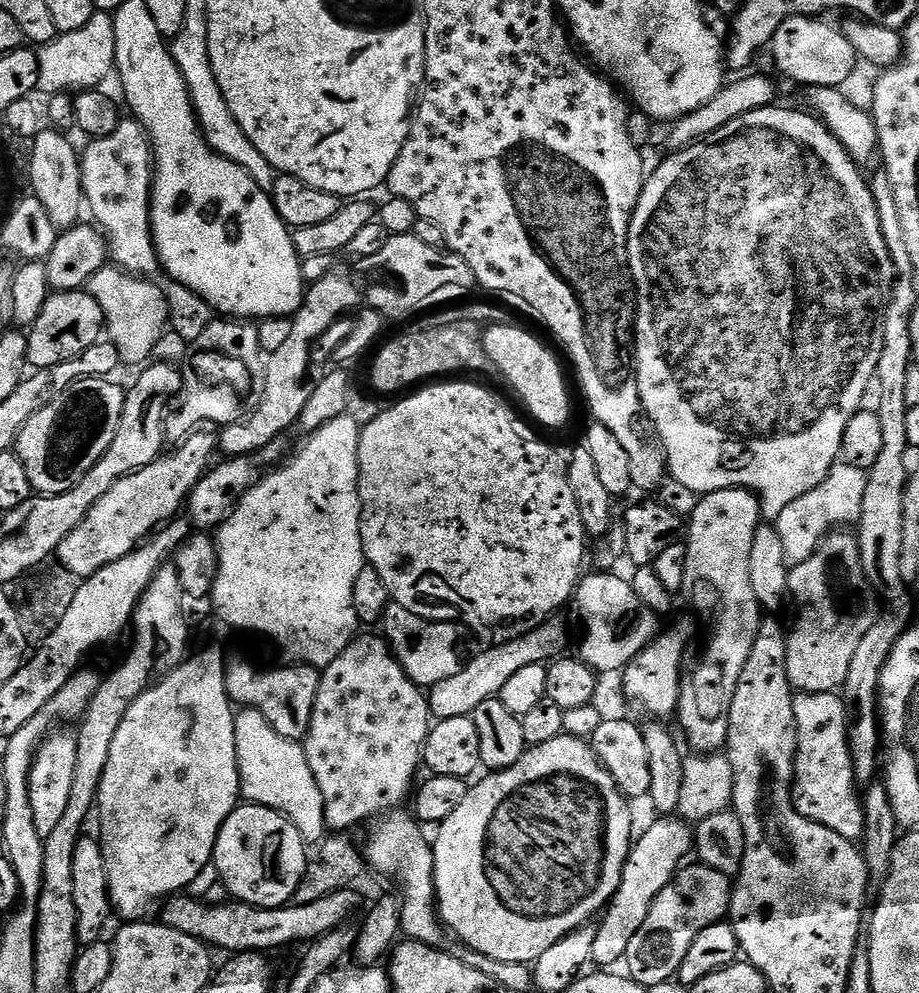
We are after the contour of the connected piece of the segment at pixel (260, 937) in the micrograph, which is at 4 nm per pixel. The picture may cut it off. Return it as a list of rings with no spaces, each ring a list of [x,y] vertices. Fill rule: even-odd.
[[[345,890],[326,894],[318,902],[293,903],[283,908],[253,908],[251,904],[225,902],[209,904],[203,899],[191,900],[188,894],[177,894],[159,909],[159,923],[178,930],[190,938],[200,940],[212,948],[221,948],[230,954],[242,952],[271,953],[271,948],[284,948],[287,944],[300,944],[318,939],[330,930],[343,928],[356,912],[355,891]]]

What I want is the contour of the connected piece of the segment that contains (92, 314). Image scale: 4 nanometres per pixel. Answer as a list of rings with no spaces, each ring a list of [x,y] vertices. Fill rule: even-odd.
[[[87,290],[79,292],[52,292],[42,314],[30,325],[32,332],[26,339],[28,363],[33,369],[58,366],[78,358],[95,344],[101,343],[105,335],[105,320],[102,308],[91,297]]]

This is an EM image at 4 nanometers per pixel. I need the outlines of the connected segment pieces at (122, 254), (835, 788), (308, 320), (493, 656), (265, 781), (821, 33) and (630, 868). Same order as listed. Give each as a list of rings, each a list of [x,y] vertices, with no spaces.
[[[134,118],[121,119],[114,134],[93,139],[80,156],[83,203],[92,211],[95,227],[108,241],[108,255],[115,267],[135,277],[152,278],[161,271],[160,255],[152,240],[152,178],[154,152],[144,129]]]
[[[797,691],[792,705],[796,723],[796,774],[792,777],[794,806],[798,814],[834,830],[834,834],[859,841],[864,834],[864,806],[852,769],[844,697],[836,692]]]
[[[339,270],[331,271],[305,291],[304,303],[291,317],[292,329],[288,337],[267,357],[264,366],[262,399],[247,413],[243,422],[221,427],[218,432],[218,448],[225,457],[250,456],[265,448],[271,440],[281,439],[288,427],[295,425],[302,414],[302,406],[310,402],[313,385],[308,384],[308,367],[312,364],[312,343],[339,318],[362,300],[362,292],[352,285],[348,276]]]
[[[564,618],[545,620],[525,636],[513,636],[503,642],[493,643],[484,653],[473,655],[472,661],[462,670],[462,674],[454,674],[454,678],[446,678],[446,682],[438,682],[427,693],[429,713],[437,721],[446,718],[462,718],[471,716],[473,710],[482,706],[482,702],[499,697],[502,686],[515,672],[525,666],[551,662],[561,655],[560,652],[570,642],[570,622]]]
[[[248,706],[236,712],[236,757],[240,794],[247,803],[261,804],[288,817],[303,836],[305,845],[316,846],[325,839],[328,823],[322,790],[318,790],[318,782],[314,782],[303,747],[295,740],[282,738],[255,707]]]
[[[789,16],[773,34],[770,52],[776,64],[792,80],[818,88],[840,88],[858,65],[854,46],[839,27],[831,28],[823,19],[811,16]]]
[[[656,818],[644,833],[635,837],[628,861],[622,870],[622,882],[615,885],[612,901],[599,917],[596,929],[598,938],[594,938],[591,963],[596,966],[612,966],[625,959],[630,941],[638,930],[642,930],[642,922],[646,922],[646,914],[650,914],[650,906],[654,906],[654,898],[666,890],[673,876],[680,871],[689,859],[694,848],[694,832],[683,819]]]

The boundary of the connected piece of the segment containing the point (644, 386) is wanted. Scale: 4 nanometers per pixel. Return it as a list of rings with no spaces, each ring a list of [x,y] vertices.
[[[773,106],[773,107],[771,107],[771,108],[759,108],[759,109],[758,109],[758,110],[754,110],[754,111],[753,111],[753,112],[751,112],[751,113],[750,113],[750,114],[742,114],[742,118],[734,118],[734,122],[730,122],[730,123],[729,123],[729,124],[727,124],[727,125],[726,125],[726,126],[722,126],[722,127],[721,127],[721,128],[720,128],[720,129],[719,129],[719,130],[717,130],[717,131],[716,131],[716,132],[715,132],[715,133],[714,133],[714,134],[710,134],[710,135],[709,135],[709,136],[708,136],[708,137],[706,137],[706,139],[705,139],[705,140],[700,140],[700,141],[699,141],[699,142],[697,142],[697,144],[695,144],[695,145],[694,145],[694,146],[690,146],[690,147],[689,147],[689,148],[687,148],[687,149],[686,149],[686,150],[682,150],[682,151],[681,151],[681,152],[673,152],[673,153],[671,153],[671,155],[669,155],[669,156],[668,156],[668,157],[667,157],[667,158],[668,158],[668,159],[669,159],[669,160],[664,160],[664,161],[662,161],[662,162],[661,162],[661,164],[660,164],[660,165],[658,165],[658,166],[657,166],[657,168],[656,168],[656,169],[654,169],[654,170],[653,170],[653,172],[652,172],[652,169],[651,169],[651,172],[650,172],[650,175],[649,175],[649,176],[648,176],[648,177],[647,177],[647,179],[645,179],[645,182],[644,182],[644,188],[643,188],[643,189],[642,189],[642,190],[641,190],[641,192],[640,192],[640,197],[639,197],[639,198],[638,198],[638,202],[637,202],[637,203],[636,203],[636,209],[635,209],[635,210],[633,210],[633,212],[632,212],[632,224],[631,224],[631,226],[630,226],[630,227],[629,227],[629,228],[628,228],[628,239],[629,239],[629,242],[628,242],[628,253],[627,253],[627,256],[626,256],[626,264],[627,264],[627,267],[628,267],[628,268],[629,268],[629,269],[630,269],[630,275],[631,275],[631,277],[632,277],[632,279],[633,279],[633,281],[634,281],[634,287],[635,287],[635,290],[636,290],[636,323],[635,323],[635,325],[634,325],[634,367],[635,367],[635,369],[636,369],[636,381],[637,381],[637,382],[638,382],[638,394],[639,394],[639,395],[640,395],[640,397],[641,397],[641,398],[642,398],[642,406],[643,406],[643,407],[644,407],[644,412],[645,412],[645,414],[647,414],[647,415],[648,415],[648,418],[649,418],[649,420],[651,420],[651,421],[652,421],[652,425],[654,425],[654,427],[656,427],[656,435],[657,435],[657,436],[659,436],[659,437],[660,437],[660,445],[662,445],[662,447],[664,447],[664,452],[665,452],[665,458],[666,458],[666,460],[667,460],[667,475],[668,475],[668,476],[669,476],[669,477],[671,477],[671,479],[673,479],[673,480],[677,480],[677,482],[679,482],[679,483],[680,483],[680,485],[681,485],[681,486],[682,486],[682,487],[683,487],[683,488],[685,488],[685,489],[686,489],[686,490],[694,490],[694,491],[695,491],[695,492],[697,492],[697,493],[698,493],[698,494],[707,494],[707,493],[710,493],[710,492],[717,492],[717,491],[718,491],[718,490],[726,490],[726,489],[727,489],[727,488],[746,488],[746,489],[749,489],[749,490],[751,490],[751,491],[753,491],[753,492],[755,492],[755,493],[756,493],[756,495],[757,495],[757,497],[758,497],[758,499],[759,499],[759,502],[760,502],[760,510],[761,510],[761,513],[763,513],[763,515],[764,515],[764,516],[765,516],[765,517],[768,517],[768,516],[769,516],[769,517],[768,517],[768,518],[775,518],[775,517],[777,517],[777,516],[780,516],[780,515],[781,515],[781,514],[782,514],[782,510],[786,510],[786,506],[790,506],[790,502],[795,502],[795,500],[796,500],[796,499],[797,499],[797,498],[802,498],[802,494],[810,494],[810,490],[814,490],[814,486],[818,486],[818,485],[819,485],[819,484],[821,484],[821,482],[822,482],[822,481],[824,481],[824,479],[825,479],[825,478],[826,478],[826,474],[827,474],[827,473],[828,473],[828,471],[829,471],[829,470],[830,470],[830,469],[831,469],[831,468],[832,468],[832,467],[834,467],[834,466],[835,466],[835,465],[836,465],[836,464],[837,464],[837,463],[838,463],[838,461],[839,461],[839,460],[840,460],[840,459],[841,459],[841,455],[840,455],[840,447],[841,447],[841,446],[842,446],[842,438],[843,438],[843,437],[844,437],[844,431],[845,431],[845,430],[846,430],[846,426],[847,426],[847,425],[848,425],[848,423],[849,423],[849,422],[850,422],[850,418],[851,418],[851,417],[852,417],[852,416],[853,416],[853,415],[854,415],[854,413],[856,413],[856,412],[858,412],[858,411],[861,411],[861,408],[862,408],[862,405],[863,405],[863,404],[860,404],[860,403],[862,403],[862,402],[863,402],[863,400],[864,400],[864,395],[866,395],[866,394],[867,394],[867,392],[868,392],[868,387],[870,387],[870,386],[871,386],[871,387],[873,387],[873,384],[874,384],[874,381],[875,381],[875,378],[876,378],[876,367],[877,367],[877,366],[878,366],[878,358],[879,358],[879,357],[880,357],[880,355],[881,355],[881,354],[882,354],[882,342],[883,342],[883,341],[884,341],[884,312],[885,312],[885,311],[886,311],[886,310],[887,310],[887,309],[888,309],[888,300],[889,300],[889,298],[891,298],[891,297],[892,297],[892,283],[894,283],[894,282],[895,282],[895,281],[896,281],[896,277],[897,277],[897,275],[898,275],[898,270],[897,270],[897,269],[896,269],[896,267],[895,267],[895,266],[894,266],[894,262],[893,262],[893,261],[892,261],[892,259],[891,259],[891,258],[890,258],[890,250],[889,250],[889,249],[888,249],[888,247],[887,247],[887,246],[886,246],[886,242],[885,242],[885,241],[884,241],[884,235],[883,235],[883,234],[882,234],[882,226],[881,226],[881,225],[880,225],[880,215],[879,215],[879,214],[878,214],[878,210],[877,210],[877,209],[876,209],[876,199],[874,199],[874,197],[872,197],[872,189],[871,189],[871,187],[870,187],[870,184],[869,184],[869,181],[868,181],[868,180],[867,180],[867,179],[866,179],[866,176],[865,176],[865,180],[864,180],[864,176],[863,176],[863,174],[862,174],[862,173],[860,173],[860,172],[863,172],[863,171],[861,171],[861,169],[860,169],[860,168],[859,168],[859,167],[858,167],[858,165],[857,165],[857,163],[856,163],[856,161],[855,161],[855,160],[852,160],[852,159],[851,159],[851,158],[850,158],[850,156],[849,156],[849,154],[848,154],[848,152],[847,152],[847,151],[846,151],[846,150],[845,150],[845,149],[844,149],[844,147],[843,147],[843,146],[841,146],[841,145],[840,145],[840,144],[839,144],[839,143],[838,143],[838,141],[837,141],[837,140],[836,140],[836,139],[834,139],[834,138],[833,138],[833,136],[832,136],[832,133],[831,133],[831,132],[829,132],[829,130],[828,130],[828,128],[827,128],[827,127],[826,127],[826,125],[824,125],[824,121],[823,121],[823,120],[821,120],[821,119],[819,119],[819,118],[817,118],[817,117],[816,117],[816,116],[815,116],[815,115],[812,115],[812,114],[809,114],[809,113],[808,113],[808,112],[807,112],[807,111],[805,111],[805,112],[806,112],[806,113],[804,113],[804,112],[795,112],[795,110],[794,110],[794,109],[792,109],[792,108],[780,108],[780,107],[781,107],[781,106]]]

